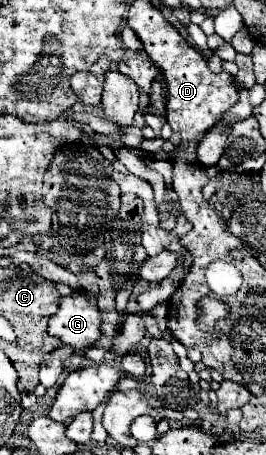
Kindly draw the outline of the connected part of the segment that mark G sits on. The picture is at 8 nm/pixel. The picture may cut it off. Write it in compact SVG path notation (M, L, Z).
M73 293L69 297L61 297L59 311L49 319L49 335L61 339L65 345L73 347L75 351L83 351L91 347L101 337L101 311L97 309L95 295L89 293Z

